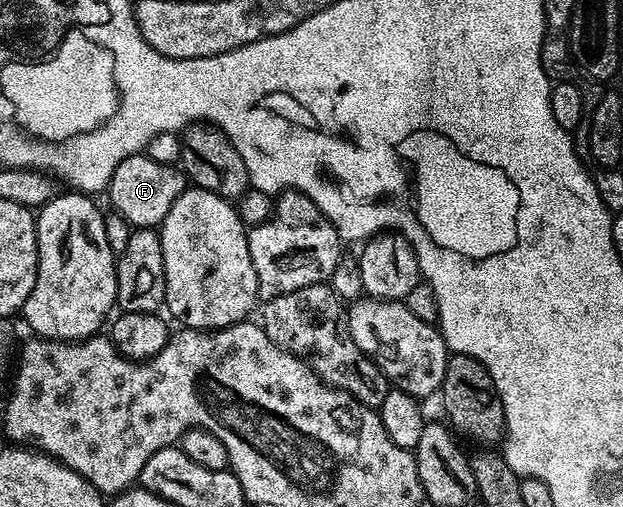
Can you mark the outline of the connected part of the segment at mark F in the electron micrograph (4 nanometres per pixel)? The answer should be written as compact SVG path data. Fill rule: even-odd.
M141 152L131 154L126 160L122 160L122 164L118 164L118 168L114 168L114 176L108 179L106 194L112 201L111 209L121 214L129 226L156 228L185 188L185 175L176 166L158 164L147 153Z

